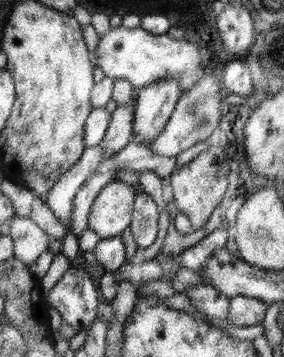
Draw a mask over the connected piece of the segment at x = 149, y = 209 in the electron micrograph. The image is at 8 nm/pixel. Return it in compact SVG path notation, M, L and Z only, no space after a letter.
M139 191L134 199L133 221L130 223L136 242L150 244L157 239L159 213L153 198L147 192Z

